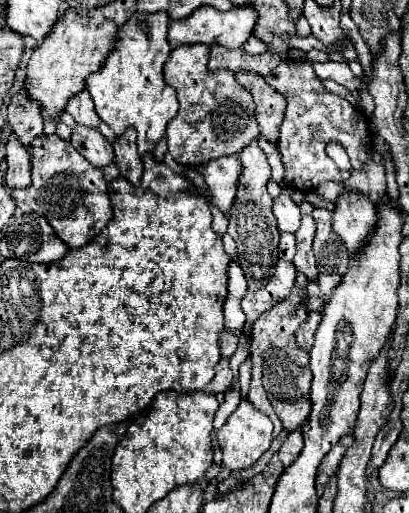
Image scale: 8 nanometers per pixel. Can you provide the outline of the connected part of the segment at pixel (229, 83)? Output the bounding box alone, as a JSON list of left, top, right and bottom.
[163,46,259,166]

